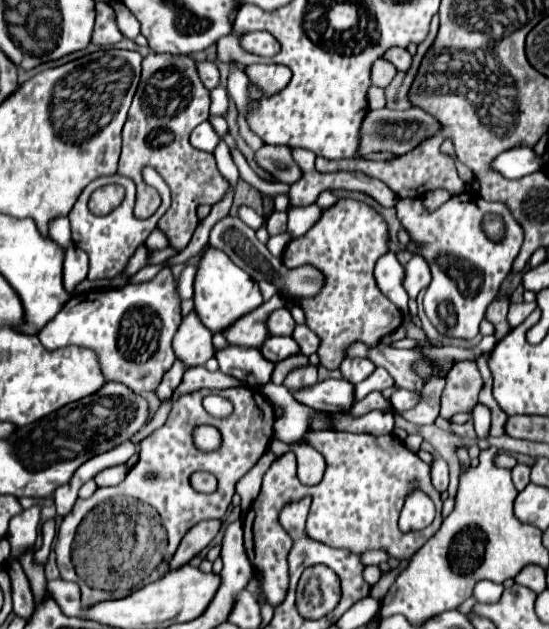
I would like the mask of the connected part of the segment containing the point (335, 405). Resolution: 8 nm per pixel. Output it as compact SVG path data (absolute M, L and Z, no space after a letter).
M327 379L319 381L313 387L303 387L297 391L291 391L295 401L313 407L317 411L327 411L327 413L339 413L347 411L355 399L351 399L353 385L343 381L343 379Z

